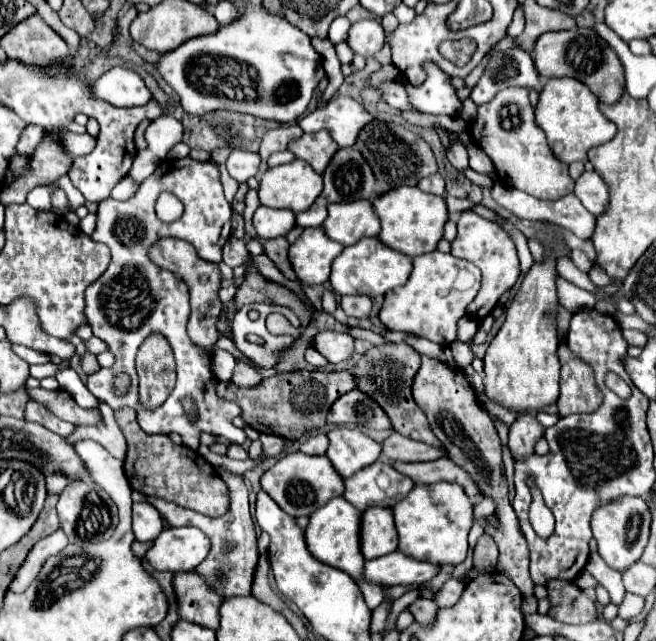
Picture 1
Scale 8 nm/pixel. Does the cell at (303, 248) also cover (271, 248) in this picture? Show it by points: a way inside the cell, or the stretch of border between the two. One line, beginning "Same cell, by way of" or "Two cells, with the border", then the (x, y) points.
Two cells, with the border (289, 244), (288, 259), (292, 264), (292, 269), (296, 274), (297, 280)

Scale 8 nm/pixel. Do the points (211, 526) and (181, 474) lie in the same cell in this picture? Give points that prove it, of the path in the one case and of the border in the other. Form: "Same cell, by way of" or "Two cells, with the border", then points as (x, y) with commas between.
Two cells, with the border (148, 497), (178, 504), (186, 509), (208, 515), (208, 517), (220, 517), (220, 515), (228, 512), (229, 495), (227, 485), (218, 475), (217, 470)

